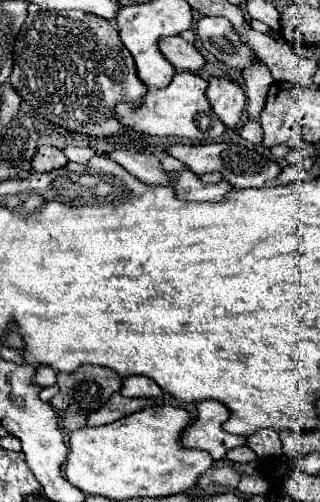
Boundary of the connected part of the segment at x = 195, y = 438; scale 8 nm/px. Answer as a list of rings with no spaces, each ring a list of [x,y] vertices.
[[[210,399],[198,403],[196,409],[196,419],[180,433],[180,447],[206,451],[214,461],[220,461],[228,449],[248,443],[248,437],[232,435],[222,429],[222,423],[228,419],[228,409],[222,403]]]

